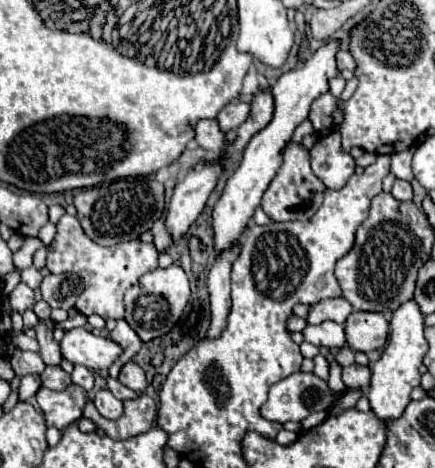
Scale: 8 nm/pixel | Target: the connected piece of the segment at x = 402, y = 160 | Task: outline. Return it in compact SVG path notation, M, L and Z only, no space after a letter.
M408 147L406 151L400 151L400 153L392 155L392 173L398 179L406 179L406 181L414 179L414 175L412 175L412 157L414 157L414 151L416 151L416 147Z

